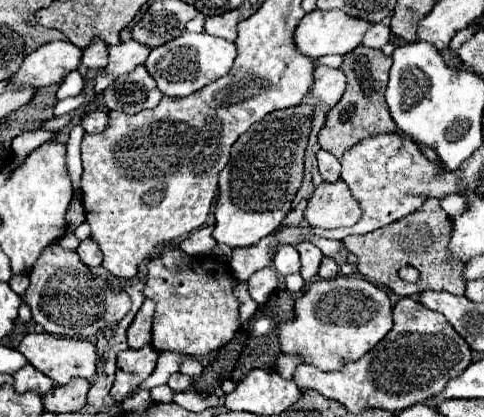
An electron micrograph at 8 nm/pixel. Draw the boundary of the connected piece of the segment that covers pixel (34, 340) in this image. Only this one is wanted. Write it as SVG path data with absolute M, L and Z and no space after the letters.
M26 333L20 341L18 351L42 373L46 373L54 385L66 385L72 377L84 377L92 379L96 373L96 349L90 341L80 339L68 339L68 337L56 337L48 333Z

